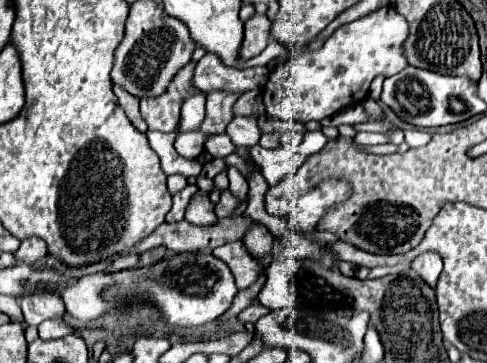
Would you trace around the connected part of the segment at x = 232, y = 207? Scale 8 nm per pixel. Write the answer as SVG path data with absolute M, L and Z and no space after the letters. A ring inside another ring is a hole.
M222 191L220 193L220 201L216 203L214 211L236 211L236 207L238 207L236 197L230 191Z

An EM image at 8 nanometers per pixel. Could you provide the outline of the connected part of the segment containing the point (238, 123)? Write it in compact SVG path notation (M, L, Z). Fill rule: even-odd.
M254 115L250 117L234 117L232 123L228 125L228 137L232 139L232 143L236 147L254 147L258 145L258 139L262 135L260 127L258 127L258 119Z

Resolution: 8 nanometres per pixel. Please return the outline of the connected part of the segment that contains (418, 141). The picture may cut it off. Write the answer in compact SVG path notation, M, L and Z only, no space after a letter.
M410 129L410 131L404 131L404 135L406 135L406 143L410 145L410 147L422 147L422 145L426 145L428 141L430 141L430 133L428 131L424 131L424 129Z

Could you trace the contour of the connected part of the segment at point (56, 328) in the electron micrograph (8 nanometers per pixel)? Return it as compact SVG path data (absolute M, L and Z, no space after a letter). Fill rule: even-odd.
M52 319L52 321L44 321L38 325L40 331L40 339L48 341L48 339L60 339L64 335L72 335L76 333L76 329L68 327L68 323L64 319Z

